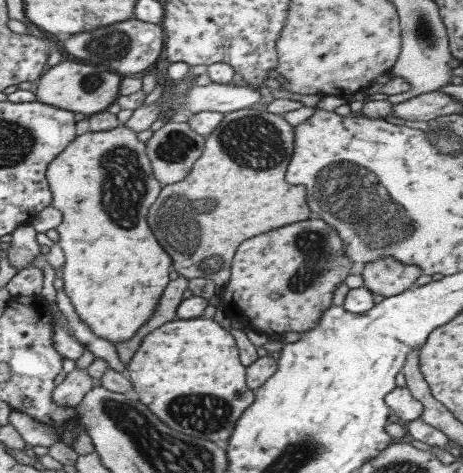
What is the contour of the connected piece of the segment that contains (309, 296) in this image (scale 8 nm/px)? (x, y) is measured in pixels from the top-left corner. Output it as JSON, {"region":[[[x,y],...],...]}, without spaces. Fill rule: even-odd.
{"region":[[[312,216],[304,221],[271,229],[245,239],[236,248],[229,267],[228,282],[219,289],[222,311],[231,321],[268,336],[279,337],[284,332],[308,331],[318,323],[324,309],[332,305],[333,292],[343,283],[352,264],[343,252],[336,230],[318,217]]]}

